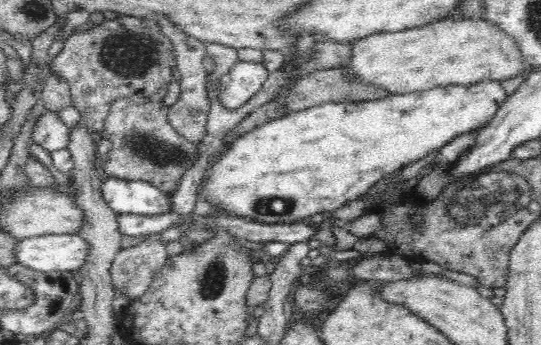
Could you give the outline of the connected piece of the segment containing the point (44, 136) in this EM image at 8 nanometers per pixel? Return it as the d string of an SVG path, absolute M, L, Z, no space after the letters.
M45 110L32 129L32 142L36 142L46 152L67 149L71 129L61 121L56 112Z

